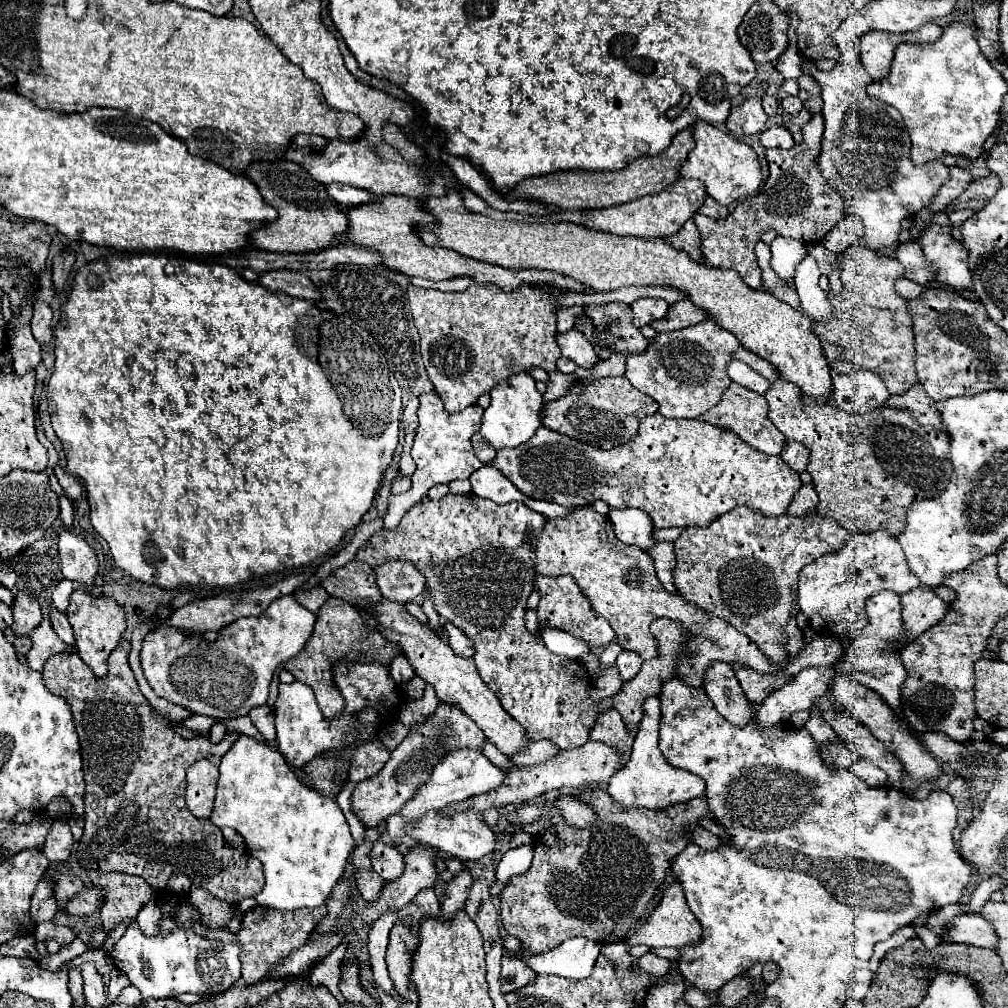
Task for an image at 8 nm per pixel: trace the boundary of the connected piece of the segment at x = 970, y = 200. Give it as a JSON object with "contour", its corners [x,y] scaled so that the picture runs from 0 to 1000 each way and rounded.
{"contour":[[[980,174],[976,178],[968,178],[964,180],[958,189],[954,193],[950,193],[940,205],[938,205],[938,213],[942,217],[942,225],[952,225],[958,217],[962,217],[970,207],[974,207],[974,203],[978,203],[978,199],[982,199],[982,195],[990,189],[990,176]]]}

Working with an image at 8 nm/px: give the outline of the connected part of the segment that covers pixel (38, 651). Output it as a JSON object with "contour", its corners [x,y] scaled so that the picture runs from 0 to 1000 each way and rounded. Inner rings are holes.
{"contour":[[[46,614],[38,624],[34,624],[34,628],[30,628],[30,634],[32,634],[32,644],[28,646],[26,656],[28,656],[28,662],[34,666],[42,666],[46,654],[52,650],[58,650],[62,646],[77,648],[75,641],[62,640],[62,636],[58,636],[58,630],[54,628],[50,616]]]}

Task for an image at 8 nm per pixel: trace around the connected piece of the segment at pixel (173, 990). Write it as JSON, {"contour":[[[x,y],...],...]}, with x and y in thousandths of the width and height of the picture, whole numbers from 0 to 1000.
{"contour":[[[163,884],[157,890],[165,890],[159,894],[165,894],[173,900],[173,916],[175,922],[157,926],[153,930],[145,930],[135,916],[129,916],[123,924],[123,928],[113,936],[109,949],[133,979],[139,981],[141,993],[153,989],[153,991],[167,991],[175,989],[177,985],[204,985],[204,987],[216,987],[222,985],[228,977],[232,977],[238,971],[238,943],[240,939],[236,936],[218,936],[218,934],[206,934],[200,928],[196,928],[190,920],[192,916],[200,916],[200,908],[185,890],[177,890],[169,884]]]}

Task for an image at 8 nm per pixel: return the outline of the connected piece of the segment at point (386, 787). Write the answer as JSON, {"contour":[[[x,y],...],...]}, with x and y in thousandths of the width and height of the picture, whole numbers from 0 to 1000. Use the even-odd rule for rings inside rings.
{"contour":[[[437,697],[431,709],[427,709],[423,717],[411,721],[405,727],[403,735],[399,735],[389,745],[385,757],[379,761],[379,765],[373,771],[367,771],[353,779],[347,791],[349,807],[359,814],[361,822],[377,822],[377,820],[381,822],[385,811],[395,807],[395,803],[399,803],[399,799],[413,787],[415,779],[419,779],[419,775],[427,771],[427,763],[431,763],[431,755],[435,755],[435,751],[438,751],[442,743],[450,743],[454,739],[466,739],[468,743],[476,743],[480,733],[482,731],[478,723],[470,715],[466,715],[466,711],[462,711],[454,701]]]}

